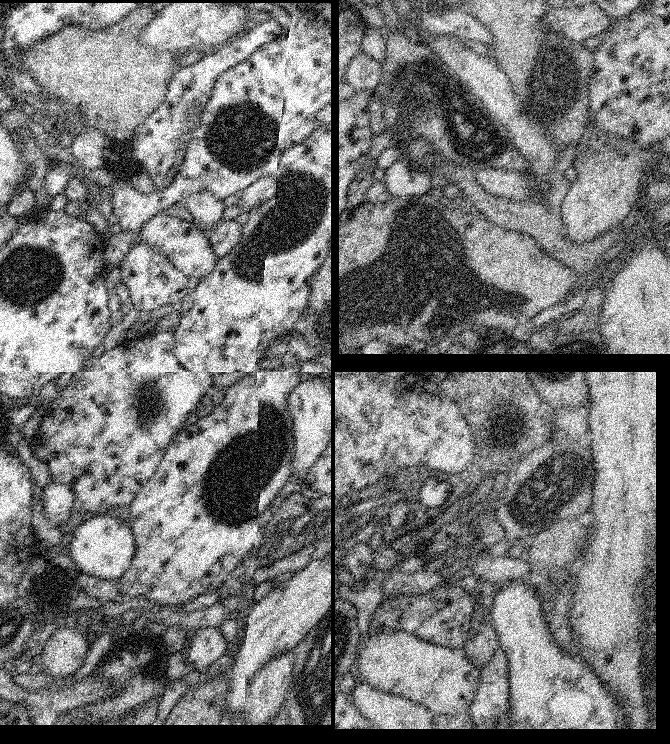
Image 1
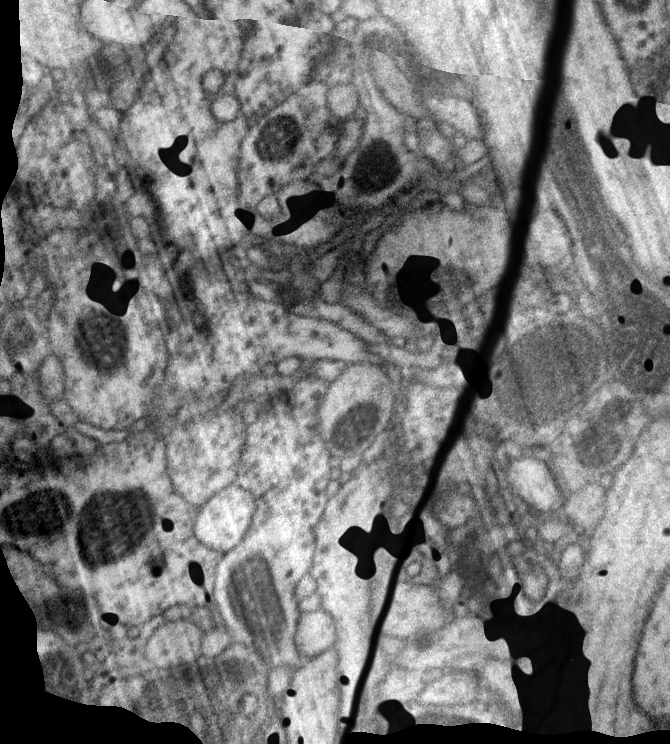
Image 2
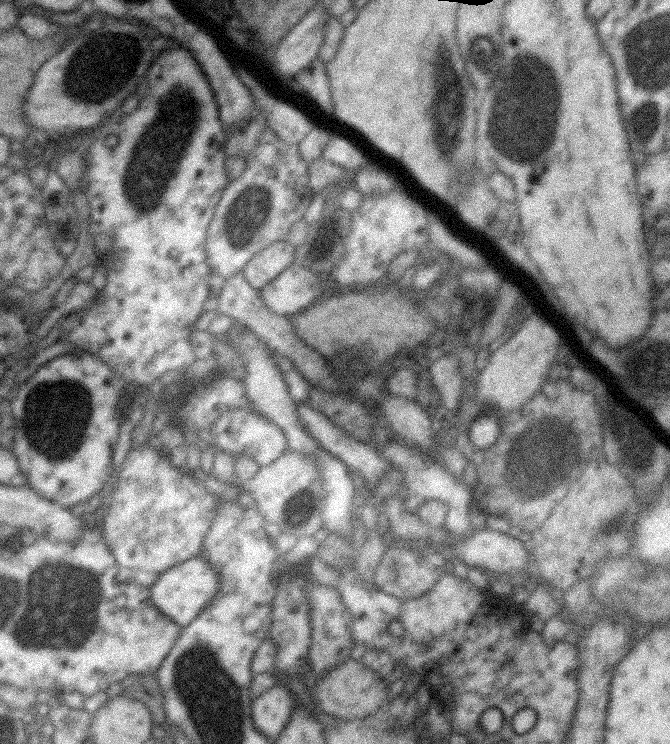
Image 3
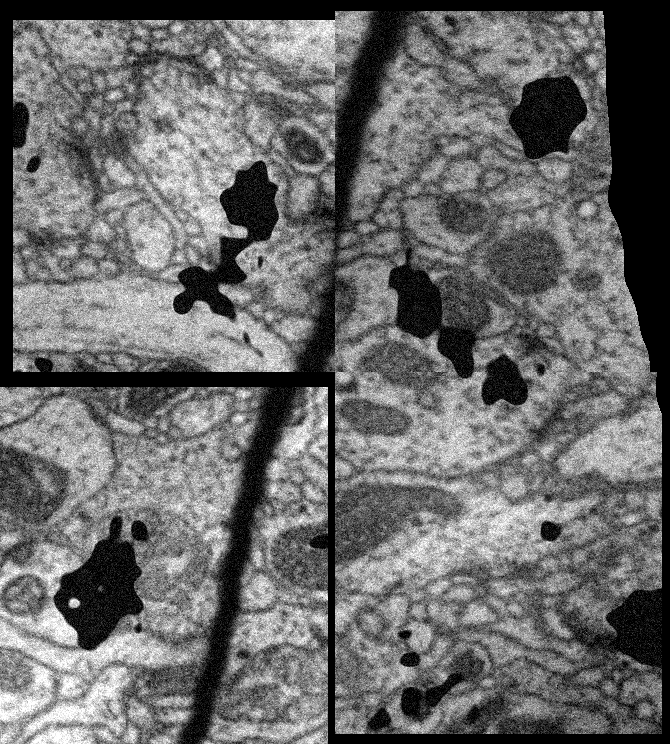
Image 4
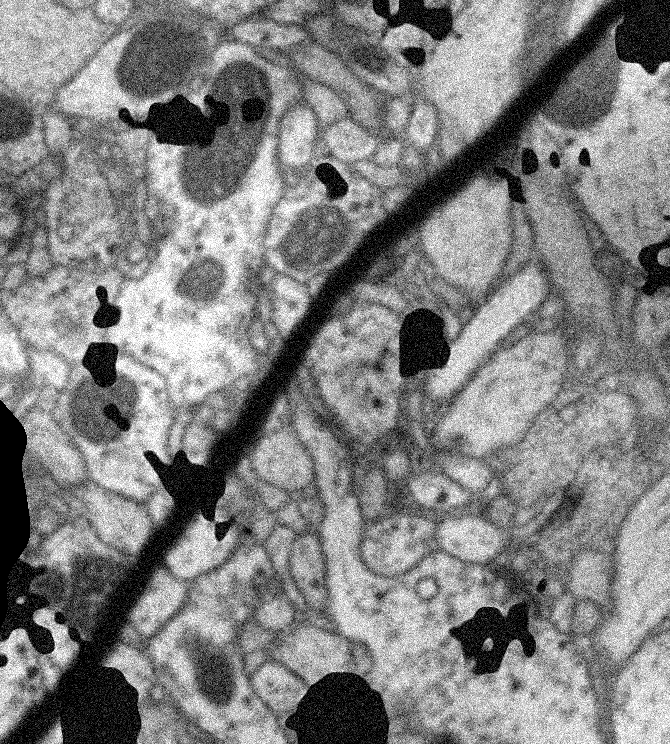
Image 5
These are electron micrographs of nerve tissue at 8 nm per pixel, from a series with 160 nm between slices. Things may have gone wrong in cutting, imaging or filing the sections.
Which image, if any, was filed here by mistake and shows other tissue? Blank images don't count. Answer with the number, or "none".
4

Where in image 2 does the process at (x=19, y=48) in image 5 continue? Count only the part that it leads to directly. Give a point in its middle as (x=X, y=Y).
(x=35, y=7)

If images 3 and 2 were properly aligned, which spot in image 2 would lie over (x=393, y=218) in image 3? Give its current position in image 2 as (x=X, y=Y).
(x=436, y=156)

